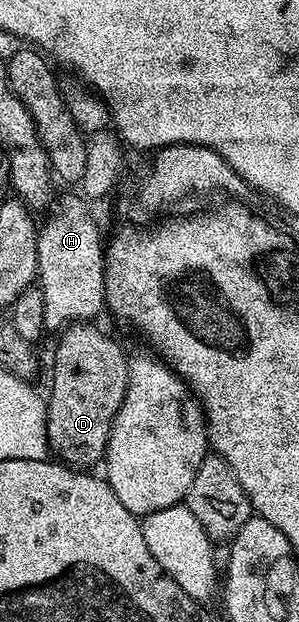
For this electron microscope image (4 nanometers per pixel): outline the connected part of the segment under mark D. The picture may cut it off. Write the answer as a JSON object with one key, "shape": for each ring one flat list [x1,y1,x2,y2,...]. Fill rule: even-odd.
{"shape":[[77,322,63,333,64,336,56,346,56,361,52,364,52,393,47,393,46,403,48,406,48,447,51,455,57,461,63,462,68,466,86,466,82,464,96,464,105,459,108,451,108,439,112,430,118,410,122,406,122,402,126,398,126,390,128,389,128,366,130,363,129,357,124,357,124,352,103,332,100,328,95,328,97,325,92,322]]}

